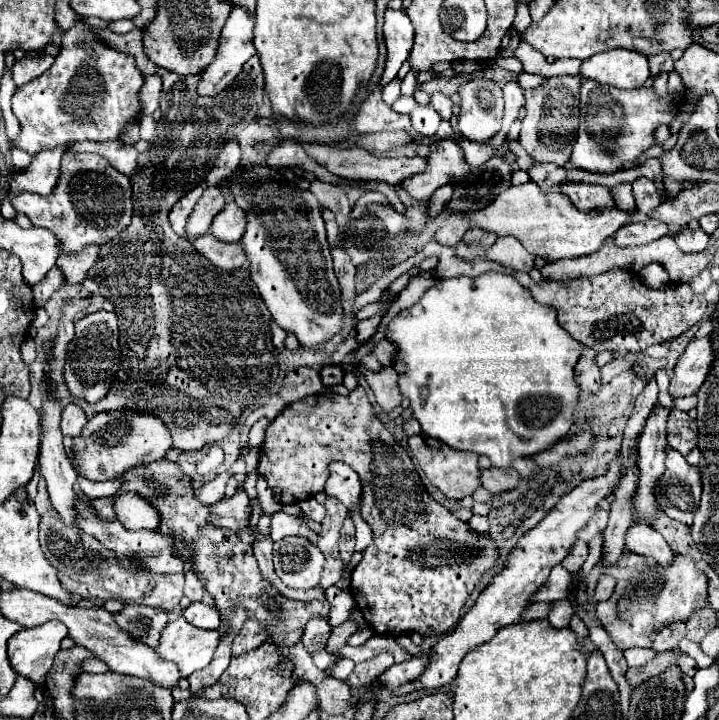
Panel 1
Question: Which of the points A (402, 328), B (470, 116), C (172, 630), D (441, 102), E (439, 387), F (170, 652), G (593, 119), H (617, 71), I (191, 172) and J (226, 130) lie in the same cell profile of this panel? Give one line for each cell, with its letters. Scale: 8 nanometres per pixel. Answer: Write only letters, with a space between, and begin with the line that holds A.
A E
B
C F
D
G
H
I J

